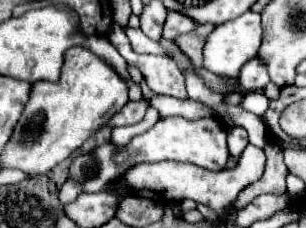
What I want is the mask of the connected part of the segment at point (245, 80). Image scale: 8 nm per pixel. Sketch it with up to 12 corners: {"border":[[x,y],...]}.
{"border":[[261,58],[249,60],[239,84],[245,92],[265,88],[269,74]]}

